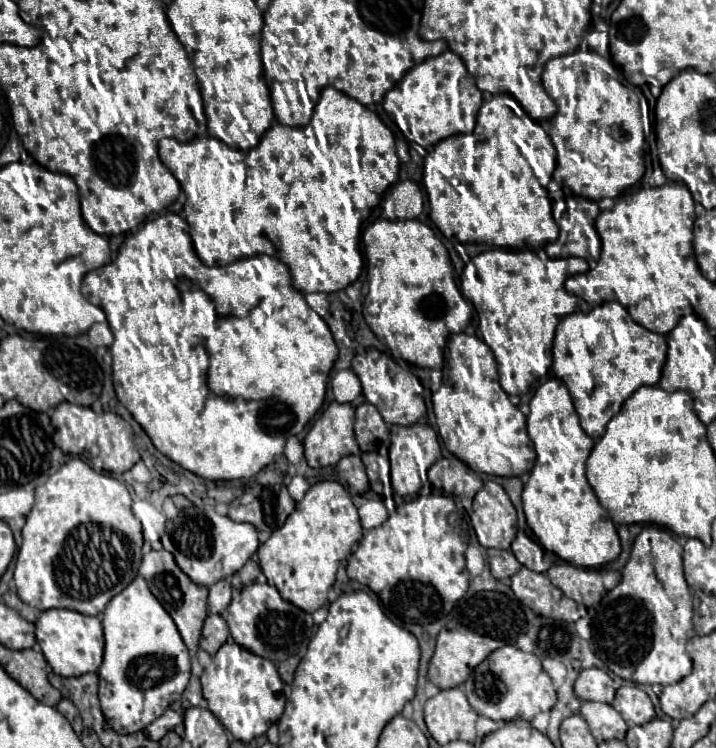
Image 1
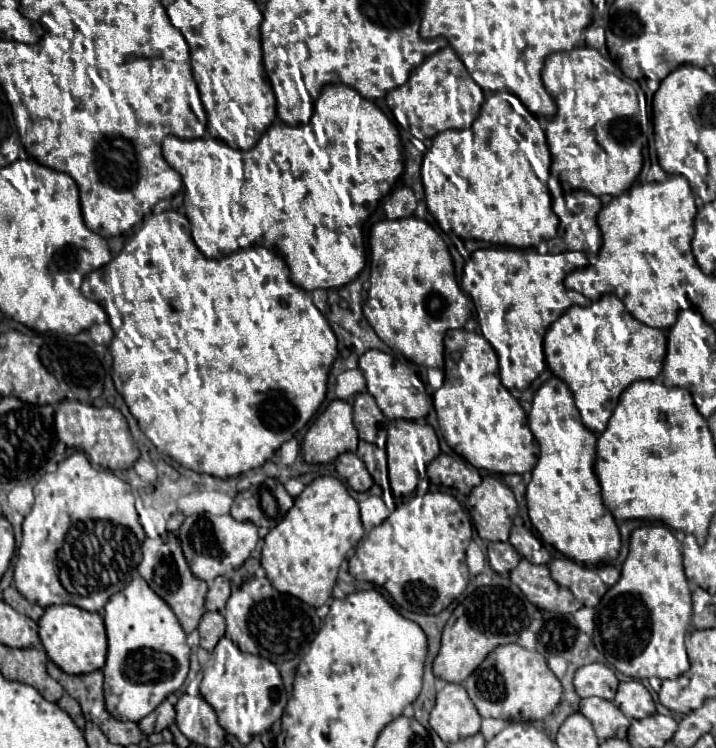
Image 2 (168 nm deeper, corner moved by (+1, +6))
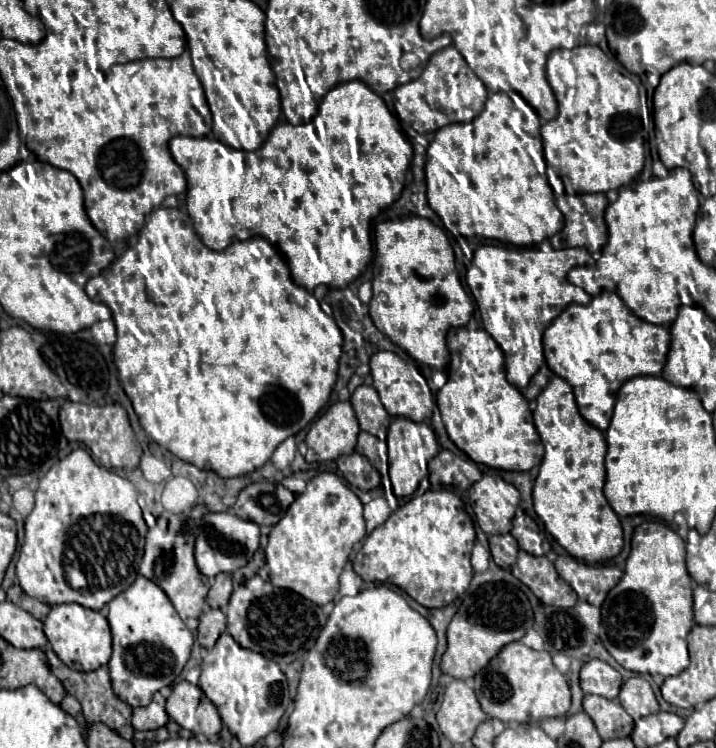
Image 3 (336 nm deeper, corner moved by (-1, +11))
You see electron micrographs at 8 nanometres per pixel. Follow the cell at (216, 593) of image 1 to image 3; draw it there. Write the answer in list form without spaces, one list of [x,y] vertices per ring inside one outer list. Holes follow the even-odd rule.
[[[219,574],[219,576],[215,576],[215,580],[211,584],[211,590],[207,594],[207,604],[211,608],[219,608],[219,610],[225,612],[231,592],[233,592],[233,588],[231,588],[231,574]]]

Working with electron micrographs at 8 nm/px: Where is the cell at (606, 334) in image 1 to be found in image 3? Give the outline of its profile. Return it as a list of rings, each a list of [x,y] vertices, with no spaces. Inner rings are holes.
[[[601,292],[585,306],[569,304],[543,332],[543,350],[545,350],[545,360],[549,370],[553,370],[559,378],[571,384],[581,416],[589,424],[605,432],[609,428],[613,406],[615,406],[615,394],[621,388],[621,384],[627,382],[629,378],[643,376],[643,374],[661,376],[669,352],[669,340],[671,336],[667,328],[639,320],[615,292]]]

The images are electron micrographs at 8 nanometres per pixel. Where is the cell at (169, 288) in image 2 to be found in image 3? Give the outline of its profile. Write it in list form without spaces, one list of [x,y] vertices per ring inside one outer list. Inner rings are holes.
[[[155,208],[149,214],[149,220],[145,222],[143,230],[139,232],[137,246],[127,250],[121,258],[113,260],[111,266],[105,268],[99,276],[93,276],[87,282],[85,292],[91,300],[107,304],[113,312],[113,322],[117,326],[117,342],[113,346],[113,356],[119,380],[125,394],[133,402],[143,430],[159,446],[167,448],[177,458],[195,464],[201,470],[213,470],[223,478],[235,478],[261,468],[285,438],[295,436],[299,430],[303,430],[328,404],[331,388],[337,380],[343,334],[339,332],[335,320],[321,310],[315,296],[291,280],[287,262],[283,260],[281,252],[261,236],[243,242],[237,240],[225,250],[215,252],[199,240],[193,230],[191,218],[185,212],[177,208]]]

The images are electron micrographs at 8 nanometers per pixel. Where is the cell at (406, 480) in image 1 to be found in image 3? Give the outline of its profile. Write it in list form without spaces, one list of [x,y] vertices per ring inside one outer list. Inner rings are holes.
[[[393,418],[387,432],[387,446],[389,446],[389,478],[397,498],[411,496],[417,490],[419,480],[423,480],[428,475],[428,463],[440,450],[436,437],[431,426],[425,422]]]

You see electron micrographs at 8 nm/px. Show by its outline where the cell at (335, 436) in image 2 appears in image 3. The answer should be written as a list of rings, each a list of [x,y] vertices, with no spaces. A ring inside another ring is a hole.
[[[335,402],[319,416],[307,432],[307,446],[315,452],[317,460],[337,460],[343,454],[351,454],[357,444],[359,422],[349,402]]]

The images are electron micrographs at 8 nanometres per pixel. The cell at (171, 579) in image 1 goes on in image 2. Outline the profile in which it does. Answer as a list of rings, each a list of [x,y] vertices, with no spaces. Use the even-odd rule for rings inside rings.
[[[173,533],[167,535],[167,539],[145,539],[143,541],[143,561],[139,563],[139,573],[141,577],[149,583],[149,587],[173,609],[173,613],[177,615],[181,627],[185,633],[191,633],[193,629],[197,629],[203,613],[205,613],[205,595],[207,595],[207,583],[197,579],[183,553],[181,553],[181,545],[177,541],[177,537]]]

